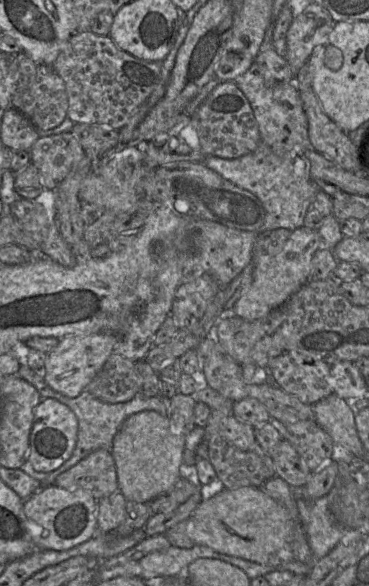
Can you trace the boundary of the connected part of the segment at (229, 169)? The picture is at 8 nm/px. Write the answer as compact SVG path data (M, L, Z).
M269 48L260 50L250 68L233 82L244 93L252 107L261 135L261 144L253 153L239 158L225 159L206 156L203 163L207 168L258 197L265 211L260 234L268 234L279 228L294 231L304 226L305 216L319 188L311 178L310 163L306 158L306 152L314 149L309 139L308 121L293 72L285 57L280 56L274 48Z

